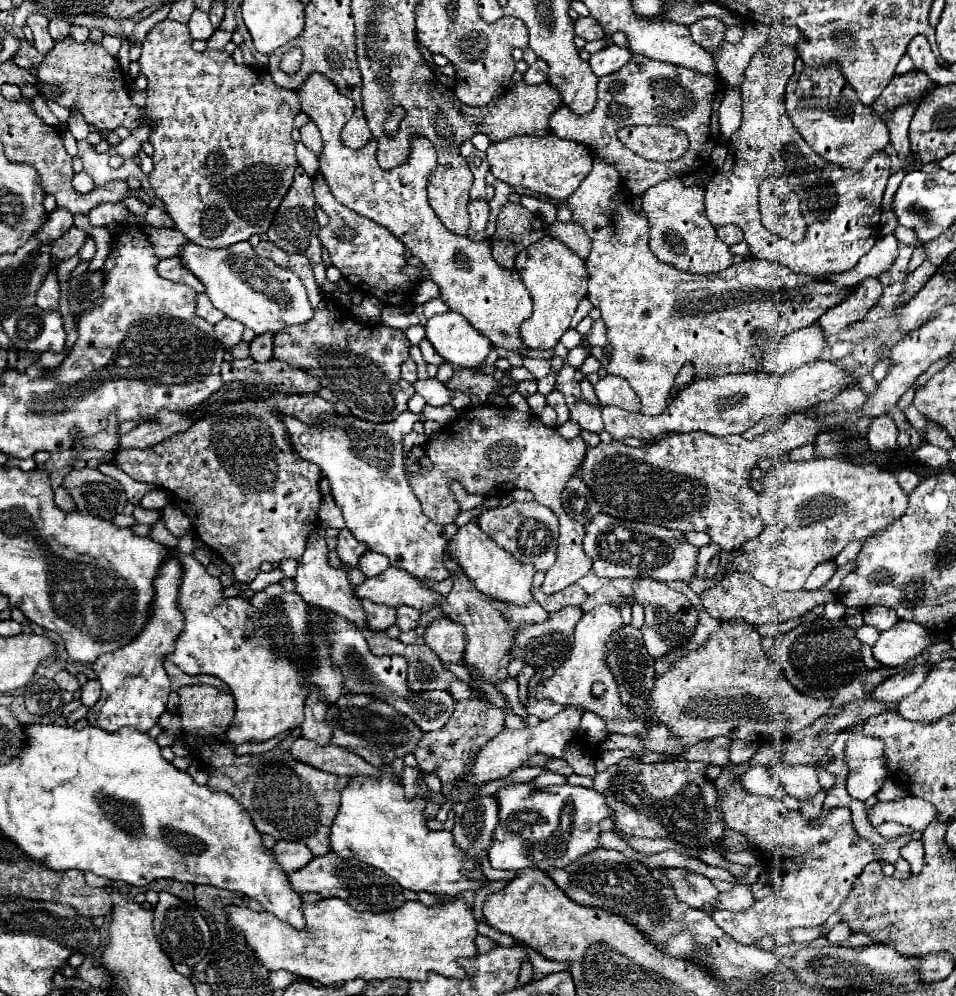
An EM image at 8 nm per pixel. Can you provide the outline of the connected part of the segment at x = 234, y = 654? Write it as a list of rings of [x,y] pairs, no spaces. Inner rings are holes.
[[[180,555],[180,563],[184,565],[184,579],[178,603],[186,615],[186,629],[180,633],[170,661],[188,675],[214,675],[230,687],[238,709],[238,721],[232,721],[226,731],[232,745],[264,743],[296,725],[302,725],[306,699],[302,689],[304,683],[320,685],[320,695],[330,703],[344,695],[340,673],[328,665],[328,651],[314,627],[310,627],[310,631],[320,665],[314,675],[308,675],[292,665],[286,655],[272,651],[264,629],[260,629],[254,619],[258,613],[246,599],[224,597],[218,577],[210,577],[192,555]]]

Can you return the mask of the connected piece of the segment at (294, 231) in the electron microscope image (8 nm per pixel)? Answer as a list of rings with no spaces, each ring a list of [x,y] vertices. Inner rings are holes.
[[[298,165],[296,173],[294,173],[294,183],[290,185],[288,193],[284,195],[284,201],[280,203],[276,217],[266,235],[274,245],[278,245],[280,249],[284,249],[288,253],[304,253],[310,259],[318,285],[326,285],[326,267],[320,259],[322,243],[320,243],[318,233],[320,233],[320,225],[316,221],[316,201],[314,201],[314,193],[312,193],[312,177],[308,177],[306,171]]]

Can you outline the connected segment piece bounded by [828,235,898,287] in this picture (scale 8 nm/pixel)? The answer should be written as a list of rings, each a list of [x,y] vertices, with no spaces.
[[[882,235],[872,251],[862,257],[860,265],[856,265],[852,271],[842,275],[828,275],[828,281],[844,287],[856,287],[864,277],[878,277],[880,273],[888,271],[890,265],[896,259],[898,239],[894,235]]]

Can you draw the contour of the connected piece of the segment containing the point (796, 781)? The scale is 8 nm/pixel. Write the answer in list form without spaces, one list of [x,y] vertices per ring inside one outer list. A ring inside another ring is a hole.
[[[780,765],[772,767],[770,771],[784,785],[786,793],[800,801],[812,799],[820,791],[818,777],[812,765]]]

